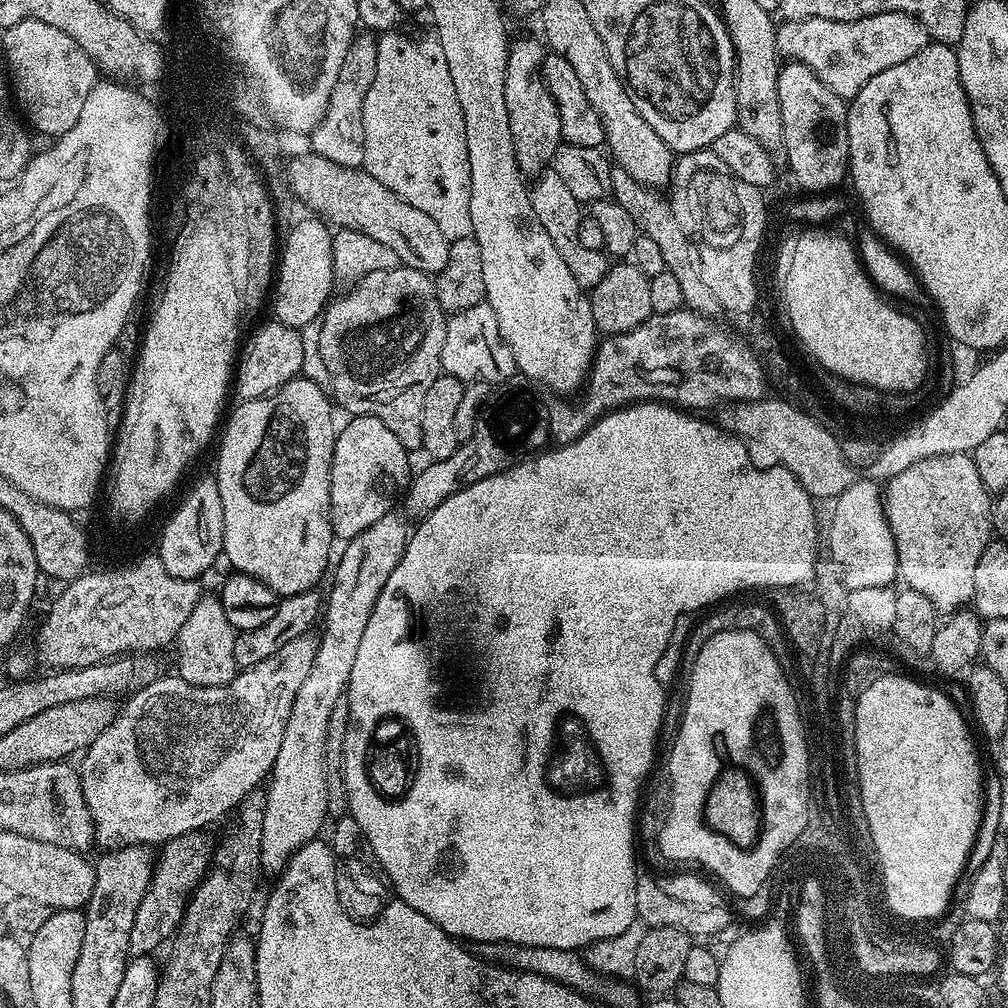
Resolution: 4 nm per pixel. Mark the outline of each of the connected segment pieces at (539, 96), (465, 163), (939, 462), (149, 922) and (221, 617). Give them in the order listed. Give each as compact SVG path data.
M524 36L521 40L513 39L508 45L508 61L506 62L506 74L504 75L504 93L506 94L506 110L508 111L508 122L516 162L520 167L521 173L539 174L549 167L552 163L552 156L562 143L560 135L561 122L558 114L558 106L554 98L549 94L543 79L538 75L540 64L546 55L546 48L539 39L531 40Z
M399 31L383 33L376 40L377 70L362 103L364 163L362 168L398 198L410 202L422 214L434 218L438 230L450 242L472 236L470 222L470 162L466 154L466 122L454 92L439 40L407 40Z
M959 452L920 460L887 481L882 499L896 543L899 579L926 594L937 613L961 611L974 594L974 566L994 536L994 500L982 486L971 455Z
M204 830L187 832L186 835L169 840L163 845L164 857L161 860L159 857L155 861L152 880L148 883L142 902L138 902L138 910L134 914L134 926L130 926L129 957L155 953L155 948L163 940L165 943L175 936L180 926L180 919L184 917L184 899L196 891L201 880L207 876L212 862L214 840L211 840L208 834Z
M201 595L190 618L186 618L186 626L182 626L174 641L179 679L196 688L223 688L229 684L238 671L234 662L234 642L237 635L236 629L226 619L226 610L222 610L219 595Z

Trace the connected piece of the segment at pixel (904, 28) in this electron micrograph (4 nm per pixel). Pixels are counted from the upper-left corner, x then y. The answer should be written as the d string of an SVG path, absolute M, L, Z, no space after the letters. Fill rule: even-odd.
M883 12L861 20L784 20L781 25L774 32L777 53L789 61L804 64L814 70L814 74L818 74L818 78L822 78L822 82L826 82L826 86L830 86L830 90L834 90L834 94L838 94L845 102L851 102L858 90L862 90L862 86L874 78L874 74L882 74L882 70L890 70L890 66L898 66L898 62L906 62L906 58L914 58L914 54L918 54L918 50L930 42L928 31L920 25L920 21L904 12Z

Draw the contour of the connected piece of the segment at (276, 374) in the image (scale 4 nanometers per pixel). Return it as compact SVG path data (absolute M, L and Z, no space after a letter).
M269 319L269 324L264 324L252 336L252 341L248 345L243 345L242 351L238 356L238 363L234 368L234 392L240 395L241 401L245 400L261 400L263 396L270 396L273 392L277 392L283 384L297 379L302 372L302 338L297 329L284 325L279 320Z

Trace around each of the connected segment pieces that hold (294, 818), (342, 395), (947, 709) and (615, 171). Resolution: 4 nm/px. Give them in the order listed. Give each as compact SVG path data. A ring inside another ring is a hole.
M393 510L387 512L382 518L378 518L378 522L374 522L374 526L366 526L366 530L362 530L362 534L358 534L354 539L347 541L343 545L344 553L340 556L340 561L335 561L334 564L334 571L331 573L332 576L332 585L328 588L328 596L326 592L326 599L323 601L322 604L322 625L324 624L324 633L319 633L317 642L316 642L316 653L314 654L314 664L310 666L310 672L306 674L306 682L302 682L302 687L298 690L297 696L291 700L292 702L292 709L290 710L290 718L286 718L286 730L282 734L282 746L278 746L278 758L276 759L276 765L272 768L272 775L268 777L266 781L266 795L268 797L268 801L266 802L266 810L262 814L262 842L260 846L260 870L261 873L268 874L268 872L272 872L271 874L279 874L284 871L285 868L288 867L288 863L290 862L290 858L294 853L298 851L302 846L306 846L312 840L317 839L321 835L320 827L323 826L324 820L327 821L329 819L328 815L328 795L326 794L326 773L322 771L322 758L326 758L326 726L330 726L330 714L334 714L334 706L338 703L341 703L345 699L346 696L346 689L348 686L348 679L350 678L350 670L354 670L354 658L358 655L358 645L362 643L362 634L366 634L366 622L370 622L370 610L374 610L374 602L378 602L378 594L382 594L382 586L386 586L386 578L390 578L390 574L394 574L394 566L398 566L398 562L402 558L402 554L404 553L405 546L408 545L408 538L410 535L410 524L407 519L399 511Z
M398 267L366 274L347 289L345 296L331 301L324 308L318 323L318 350L328 375L326 384L337 405L348 411L349 417L373 416L386 422L387 428L409 450L422 449L422 402L426 390L442 375L440 359L442 342L446 342L446 313L436 301L436 286L427 272Z
M889 674L887 676L879 676L877 680L872 680L866 686L866 690L856 702L856 725L854 726L853 738L855 741L855 753L857 758L857 782L859 784L859 794L860 794L860 803L859 807L862 810L863 821L868 824L870 834L873 836L874 846L877 850L877 856L882 858L882 867L888 872L888 896L889 898L894 898L894 906L897 906L898 910L904 912L904 916L923 916L926 922L932 922L936 915L939 912L944 912L950 905L952 900L952 887L955 886L956 880L959 876L962 875L964 870L964 863L968 861L968 855L972 849L972 843L976 837L976 831L980 825L980 813L982 811L982 771L980 772L980 756L976 753L976 744L972 741L972 732L973 729L970 727L969 721L966 719L964 721L964 716L962 713L956 709L956 704L947 696L944 692L939 692L936 688L927 688L924 684L919 684L916 680L911 680L908 676L896 676L897 674Z
M619 166L612 168L612 189L611 199L622 206L622 210L627 210L630 218L634 218L636 231L641 236L650 238L656 243L662 253L662 258L666 261L666 269L678 278L678 286L682 286L682 298L685 305L691 311L698 312L702 316L715 317L721 311L718 298L710 292L709 287L701 281L700 275L694 270L694 262L690 254L690 244L682 234L682 229L678 226L678 221L674 218L674 210L671 209L669 201L657 189L647 188L642 182L630 178L626 170ZM662 196L662 197L660 197Z

